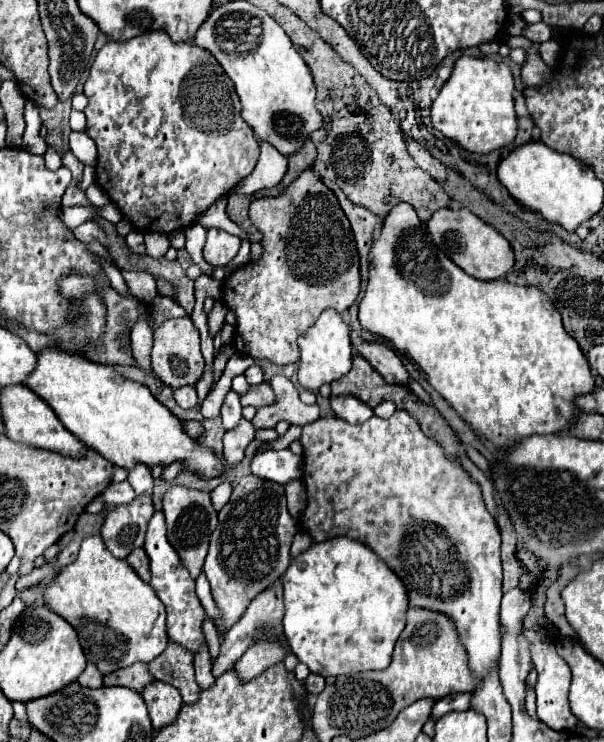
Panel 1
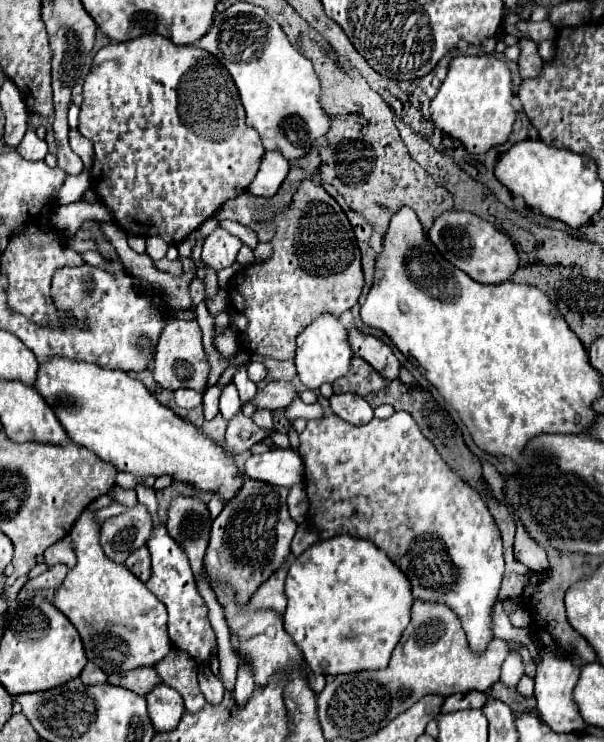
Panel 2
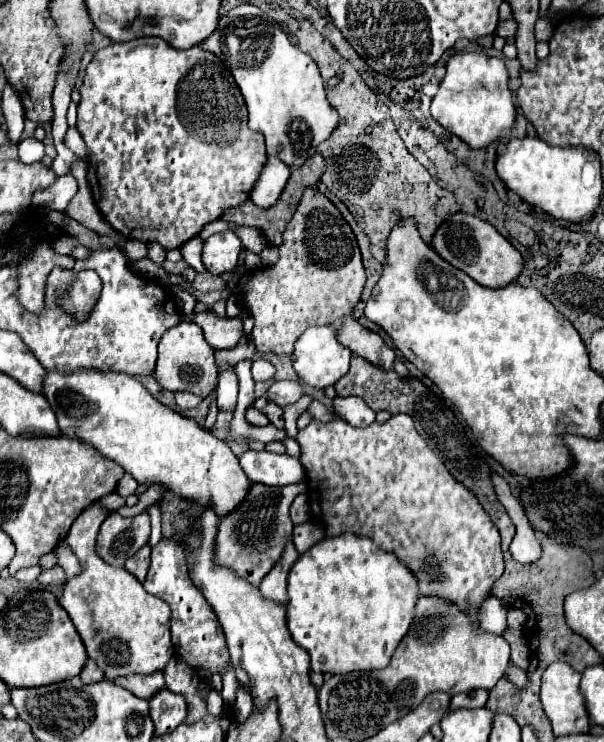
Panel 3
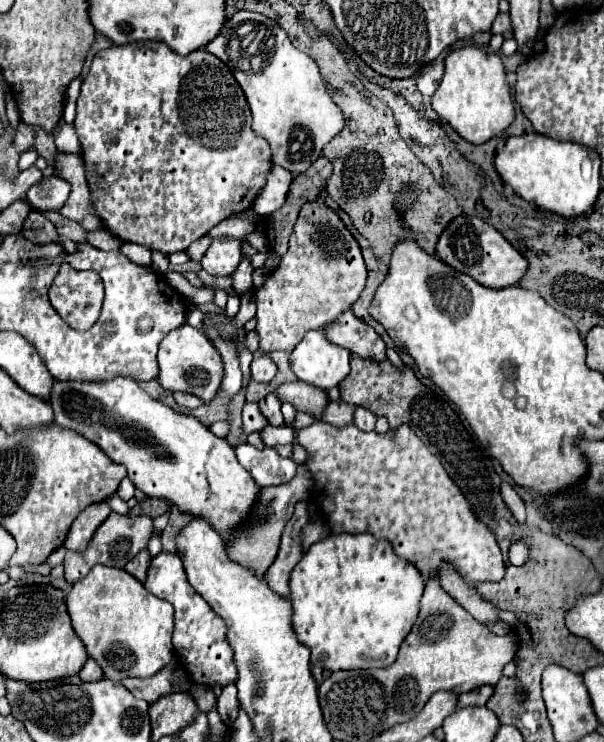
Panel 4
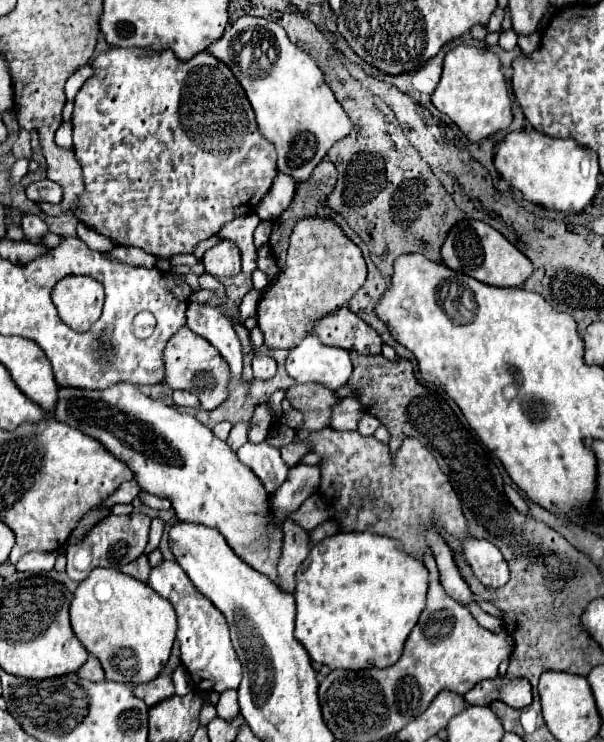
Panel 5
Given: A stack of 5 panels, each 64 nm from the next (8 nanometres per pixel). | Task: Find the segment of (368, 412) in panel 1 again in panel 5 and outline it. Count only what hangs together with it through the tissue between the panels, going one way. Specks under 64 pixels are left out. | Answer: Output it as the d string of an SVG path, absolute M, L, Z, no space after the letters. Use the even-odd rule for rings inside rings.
M364 414L362 420L360 420L360 424L358 424L358 432L364 434L364 436L372 436L378 426L380 426L380 420L376 420L376 418L370 416L370 414Z

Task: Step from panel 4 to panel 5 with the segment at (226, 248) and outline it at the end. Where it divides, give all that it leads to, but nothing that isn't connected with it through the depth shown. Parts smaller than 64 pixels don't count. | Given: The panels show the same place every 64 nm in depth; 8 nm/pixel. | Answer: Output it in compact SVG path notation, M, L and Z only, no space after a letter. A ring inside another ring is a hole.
M220 240L204 254L204 268L208 274L224 278L240 274L240 250L230 240Z

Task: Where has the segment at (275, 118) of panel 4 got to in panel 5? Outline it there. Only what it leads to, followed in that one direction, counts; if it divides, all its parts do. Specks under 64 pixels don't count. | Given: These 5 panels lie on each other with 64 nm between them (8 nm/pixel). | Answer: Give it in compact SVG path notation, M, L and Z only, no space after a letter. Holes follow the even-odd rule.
M242 16L230 24L224 36L208 52L222 60L242 84L262 136L272 140L278 152L278 170L298 182L308 180L326 156L328 148L350 134L352 122L324 80L318 64L294 46L276 22Z

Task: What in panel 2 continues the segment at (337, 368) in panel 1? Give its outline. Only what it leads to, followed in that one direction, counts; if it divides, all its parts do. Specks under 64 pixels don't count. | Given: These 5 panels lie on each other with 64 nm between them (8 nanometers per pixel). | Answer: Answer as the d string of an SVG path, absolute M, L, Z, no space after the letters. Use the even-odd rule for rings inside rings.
M320 316L298 336L294 364L296 364L298 378L310 390L320 388L324 382L334 382L342 378L350 368L350 360L352 360L352 350L346 340L346 328L334 316Z

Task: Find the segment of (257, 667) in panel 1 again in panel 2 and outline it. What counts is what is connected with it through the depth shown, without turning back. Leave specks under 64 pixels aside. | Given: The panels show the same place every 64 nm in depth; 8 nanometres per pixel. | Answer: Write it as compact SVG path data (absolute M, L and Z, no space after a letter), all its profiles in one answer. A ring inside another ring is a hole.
M240 664L238 680L236 680L236 688L234 688L234 696L240 700L240 704L244 704L244 700L248 700L248 696L252 694L252 688L254 688L254 676L250 672L250 666Z

